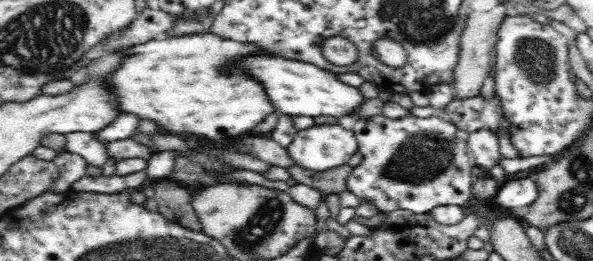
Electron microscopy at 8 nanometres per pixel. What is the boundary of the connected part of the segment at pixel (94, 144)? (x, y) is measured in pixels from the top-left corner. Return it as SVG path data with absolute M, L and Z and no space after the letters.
M75 131L67 133L65 150L77 153L83 157L88 165L93 165L99 169L103 168L108 160L106 145L97 141L91 133L84 131Z

